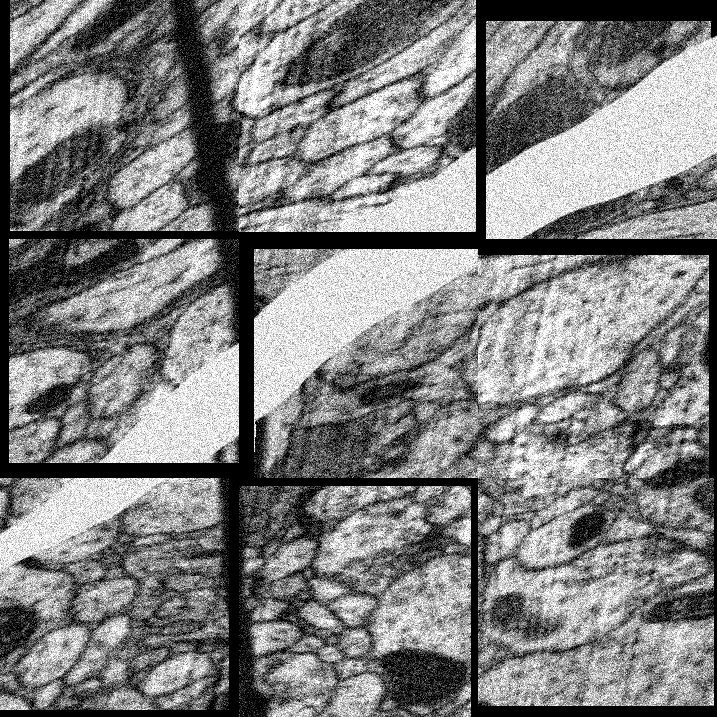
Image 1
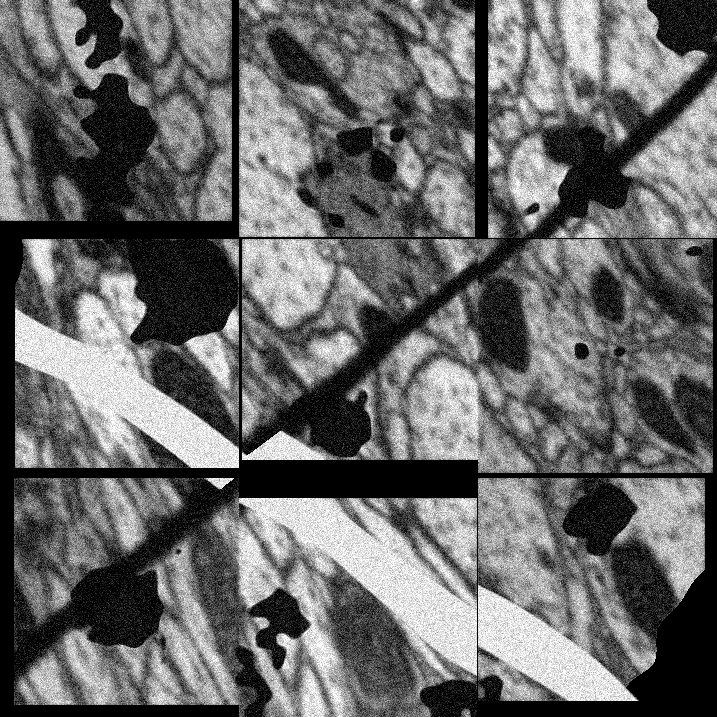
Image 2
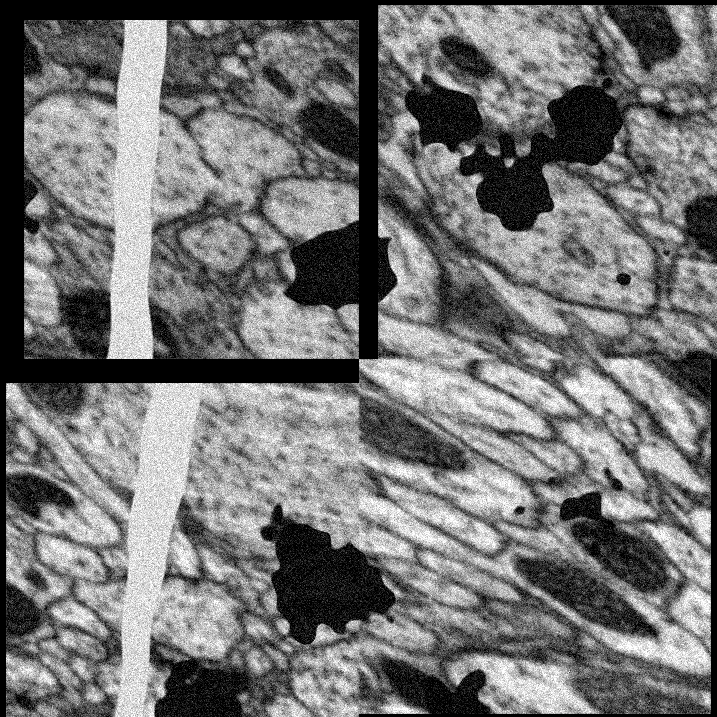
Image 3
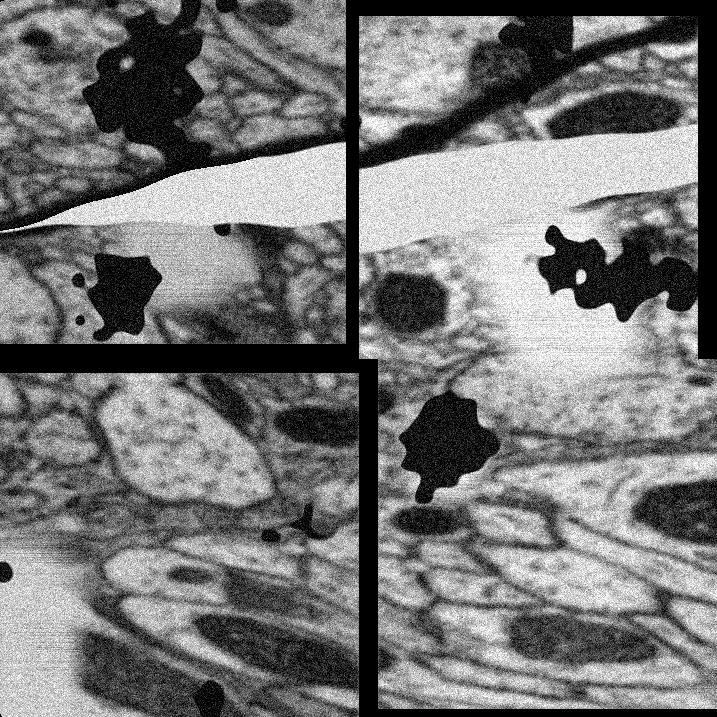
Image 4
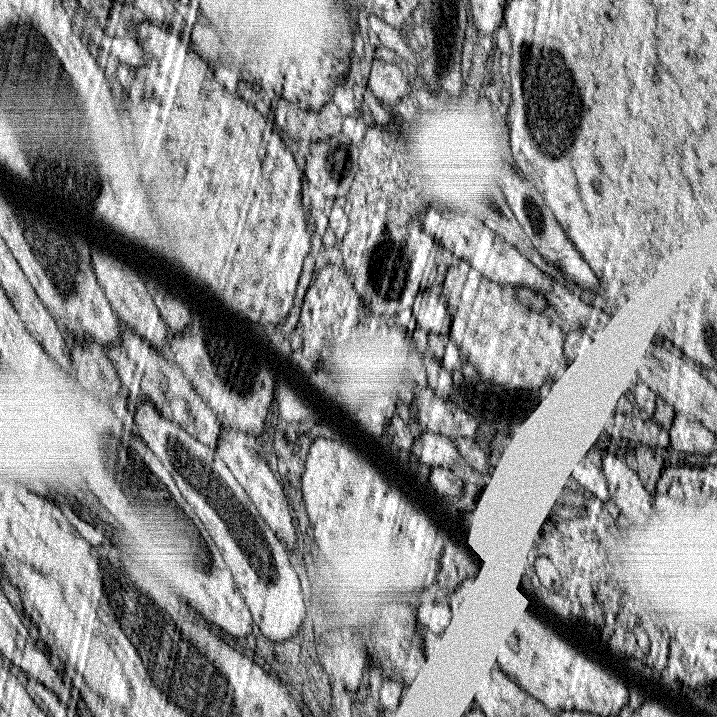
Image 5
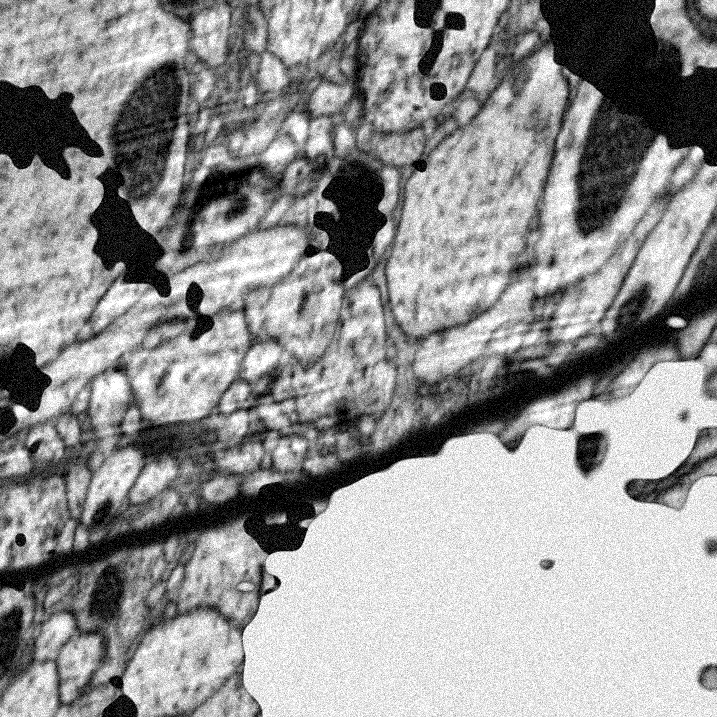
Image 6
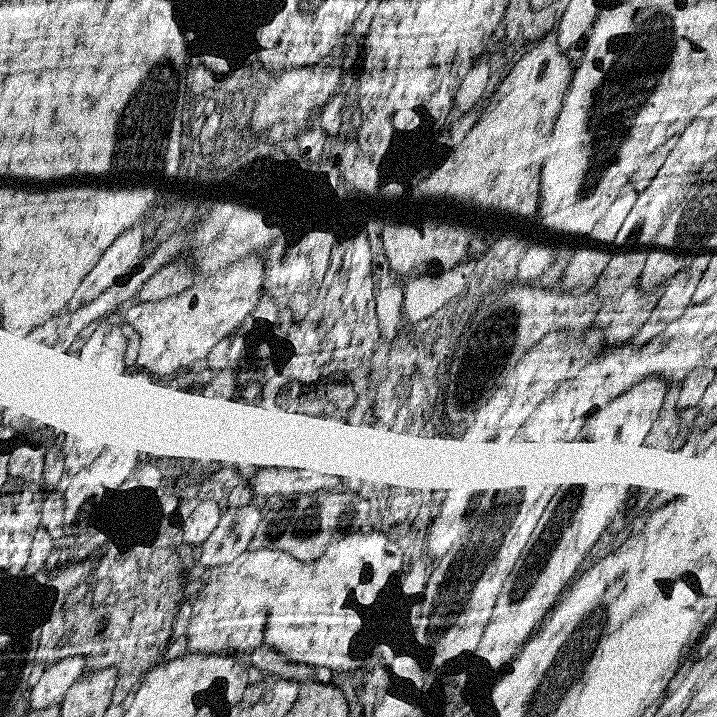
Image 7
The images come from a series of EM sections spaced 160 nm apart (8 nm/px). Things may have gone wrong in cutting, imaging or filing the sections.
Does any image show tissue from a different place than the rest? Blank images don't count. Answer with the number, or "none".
none

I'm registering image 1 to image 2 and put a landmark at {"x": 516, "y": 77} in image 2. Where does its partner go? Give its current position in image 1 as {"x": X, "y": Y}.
{"x": 312, "y": 687}

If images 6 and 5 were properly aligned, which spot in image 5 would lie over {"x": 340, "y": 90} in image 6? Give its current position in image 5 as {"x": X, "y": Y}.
{"x": 366, "y": 83}

